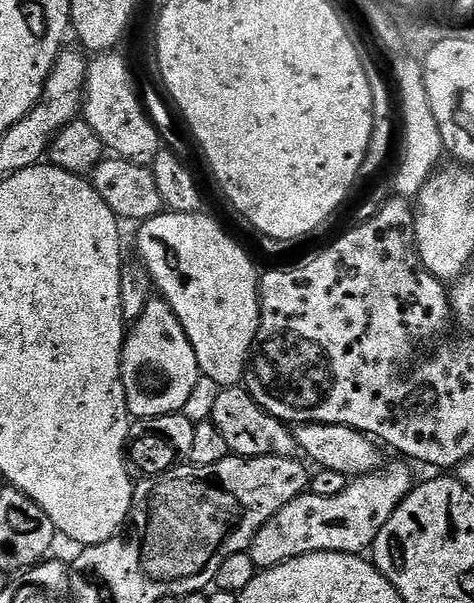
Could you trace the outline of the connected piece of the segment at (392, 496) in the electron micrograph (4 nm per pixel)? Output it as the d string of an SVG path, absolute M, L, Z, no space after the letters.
M383 463L376 475L351 479L346 488L340 490L340 494L332 494L332 498L320 498L307 491L288 502L288 506L272 514L272 518L256 530L248 549L255 567L258 570L275 568L292 558L313 552L365 553L373 545L376 534L380 534L384 522L392 518L396 506L404 502L416 483L416 477L410 473L411 465L401 463Z

